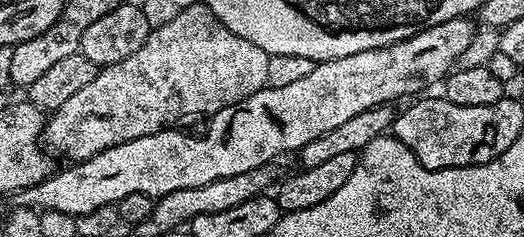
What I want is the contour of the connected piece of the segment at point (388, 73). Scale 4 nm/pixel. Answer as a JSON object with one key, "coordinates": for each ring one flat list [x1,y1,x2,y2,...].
{"coordinates":[[460,17,457,19,450,19,449,21,445,21,444,23,438,23,437,25,433,25,432,27,427,27,425,30,423,30,421,33,417,33,413,37,409,37,405,41,401,41,400,43,394,43,393,45,389,45,388,47,378,47,377,49,369,49,368,51,362,51,361,53,353,53,349,57,341,57,340,59,324,59,322,61,316,62,315,68,313,69,313,73,307,74,305,78,301,81,296,81,294,83,291,83,290,85,285,85,281,89,273,89,272,87,266,86,263,88,262,91,258,91,257,93,253,93,248,99,243,99,240,101,240,103,235,104,234,107,226,107,225,109,221,109,218,113,215,115,210,116,206,120,207,123,207,132,204,133,204,135,186,135,185,132,179,131,183,129,164,129,161,131,158,131,157,133,153,133,152,135,146,135,145,137,137,137,133,141,125,141,121,145,113,145,109,149,105,149,101,153,97,153,96,155,93,156,92,159,84,159,82,161,75,161,70,164,71,167,68,169,68,171,63,171,60,173,53,173,52,175,49,176,48,179,45,181,41,181,36,185,36,187,27,187,25,190,18,192,17,199,22,206,25,207,34,207,38,209,39,211,60,211,61,213,69,213,70,215,77,216,77,215,84,215,85,213,93,213,93,209,97,209,101,205,109,205,110,203,118,205,119,202,121,201,121,197,125,197,129,193,145,193,146,195,150,195,152,197,158,197,160,195,168,195,169,193,173,193,177,189,193,189,197,185,209,185,209,181,217,181,218,179,224,179,225,177,237,177,237,173,249,173,249,169,257,169,258,167,265,167,268,166,272,161,271,159,275,159,278,157,278,155,283,155,286,153,286,151,291,151,291,153,298,153,299,150,301,150,302,147,305,145,309,145,309,141,313,141,317,137,321,137,321,133,329,133,329,129,337,129,337,125,345,125,345,121,349,121,349,117,357,117,357,113,361,113,365,109,369,109,370,107,381,107,387,104,390,104,392,102,391,98,399,99,402,97,402,95,411,95,414,96,416,93,414,91,419,91,422,89,423,86,426,85,426,83,435,83,438,84,440,80,444,78,456,66,456,63,458,62,458,58,465,51,466,46,469,45,469,41,473,39,475,36,477,27,474,22,471,24,472,20,467,17]]}

